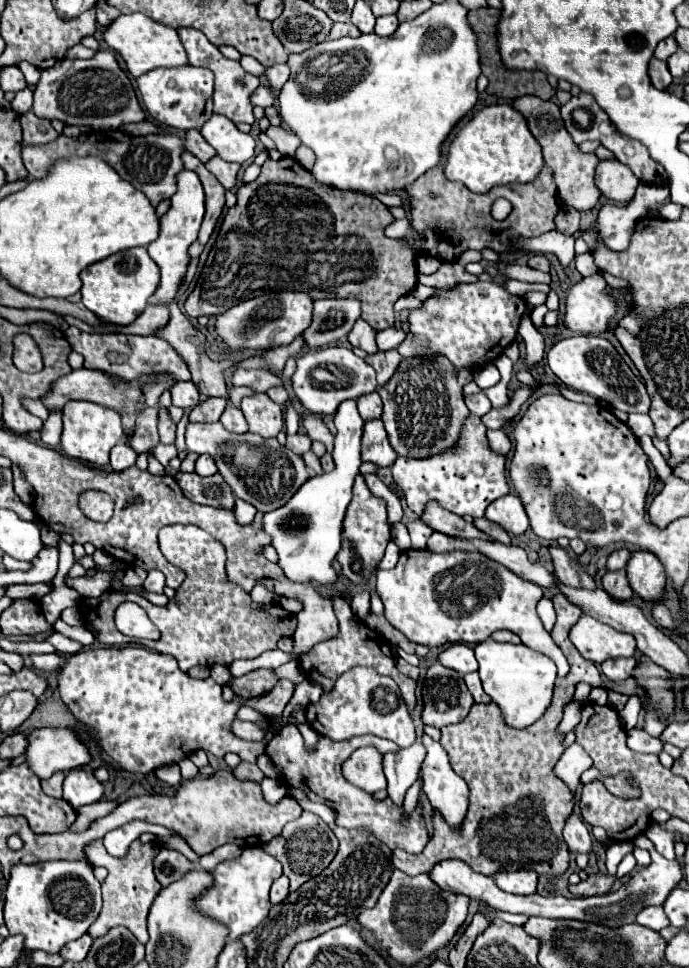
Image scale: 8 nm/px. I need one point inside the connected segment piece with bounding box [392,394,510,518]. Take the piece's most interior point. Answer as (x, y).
(466, 479)

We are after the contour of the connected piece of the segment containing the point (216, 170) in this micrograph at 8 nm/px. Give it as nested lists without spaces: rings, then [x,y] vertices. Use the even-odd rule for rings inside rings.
[[[214,156],[212,160],[208,160],[206,168],[218,178],[218,182],[224,186],[224,188],[234,188],[236,184],[236,174],[240,170],[240,164],[232,164],[232,162],[226,162],[222,160],[220,156]]]

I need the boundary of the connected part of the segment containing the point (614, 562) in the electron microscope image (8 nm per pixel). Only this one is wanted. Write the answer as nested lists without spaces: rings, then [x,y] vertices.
[[[622,548],[622,550],[614,550],[614,552],[608,556],[608,564],[606,564],[606,568],[608,568],[610,572],[622,570],[622,568],[626,568],[628,560],[630,560],[630,552],[628,552],[626,548]]]

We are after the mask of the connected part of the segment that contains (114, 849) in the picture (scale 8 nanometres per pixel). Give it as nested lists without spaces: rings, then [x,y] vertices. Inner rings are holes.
[[[130,822],[130,824],[126,824],[124,828],[112,830],[112,832],[104,838],[104,844],[106,844],[106,848],[108,848],[108,852],[110,852],[112,856],[116,856],[116,858],[126,858],[130,844],[132,844],[142,832],[154,832],[156,838],[178,836],[176,832],[172,832],[172,830],[168,830],[168,828],[162,828],[162,826],[150,826],[150,824],[144,824],[144,822]]]

